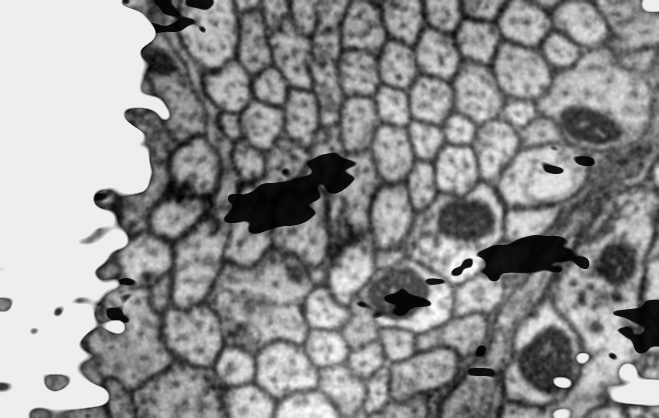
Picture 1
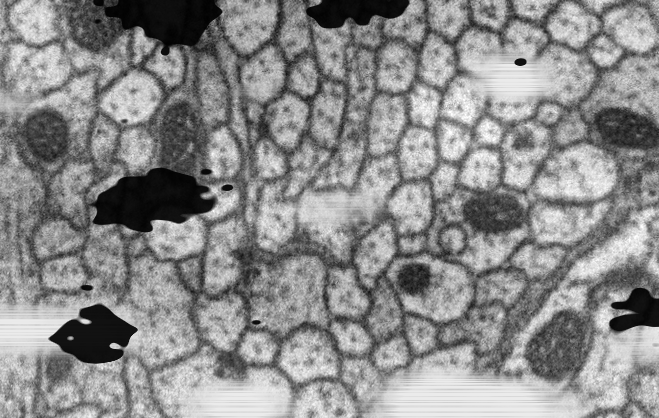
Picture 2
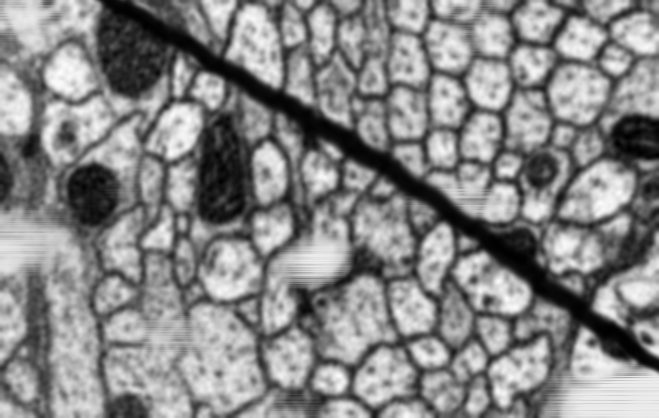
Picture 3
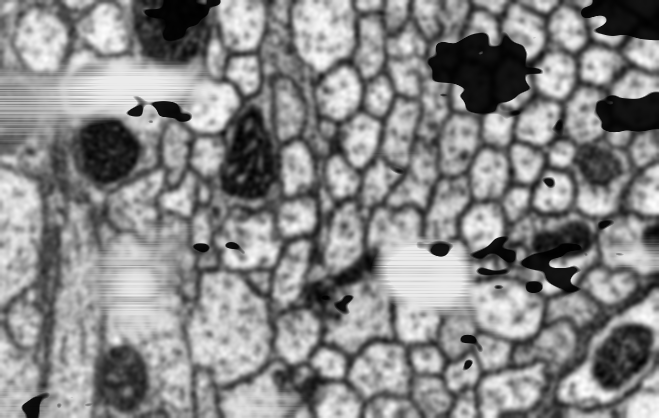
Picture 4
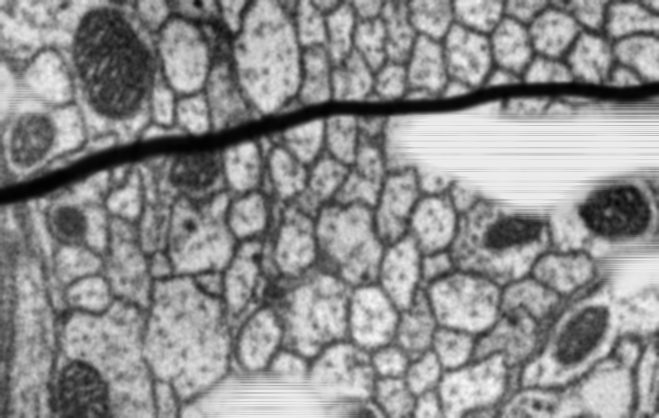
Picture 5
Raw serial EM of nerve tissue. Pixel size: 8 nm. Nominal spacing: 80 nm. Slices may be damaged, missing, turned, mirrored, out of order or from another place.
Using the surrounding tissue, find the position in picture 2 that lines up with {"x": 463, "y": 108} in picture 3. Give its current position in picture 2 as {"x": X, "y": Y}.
{"x": 456, "y": 73}

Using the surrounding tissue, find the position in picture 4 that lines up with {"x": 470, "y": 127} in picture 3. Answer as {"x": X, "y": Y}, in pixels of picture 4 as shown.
{"x": 524, "y": 107}

